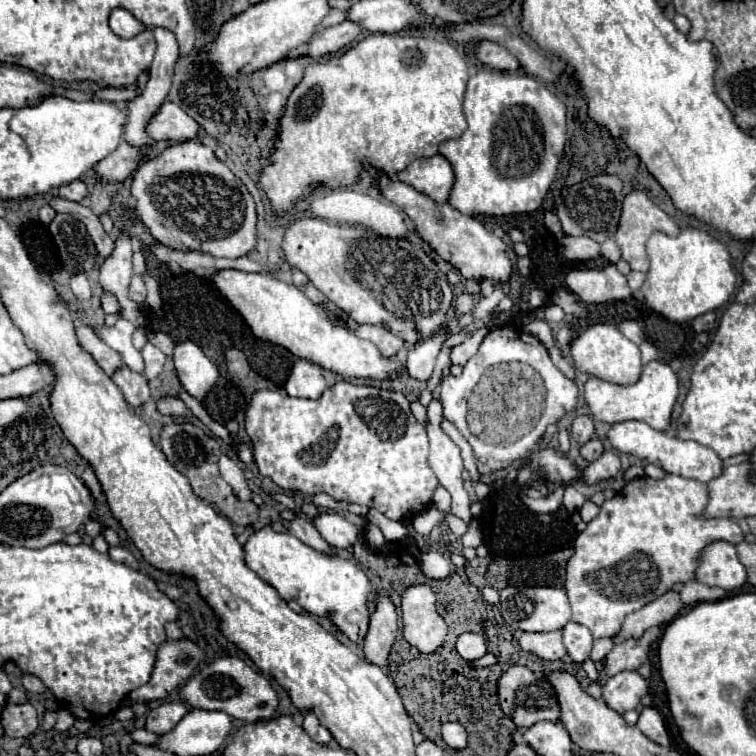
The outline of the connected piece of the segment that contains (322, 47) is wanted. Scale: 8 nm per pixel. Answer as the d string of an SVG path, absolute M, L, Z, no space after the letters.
M348 20L340 22L336 26L324 28L310 38L306 56L320 58L324 54L334 54L334 52L342 50L344 46L348 46L352 40L356 40L360 34L362 34L362 28L354 26L354 22L348 22Z

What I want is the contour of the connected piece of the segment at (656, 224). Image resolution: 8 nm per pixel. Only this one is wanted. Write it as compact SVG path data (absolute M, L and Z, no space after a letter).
M634 190L630 192L624 202L622 202L622 216L620 216L620 222L618 222L618 230L616 230L616 244L620 246L622 250L622 258L630 264L632 270L640 270L640 272L648 272L648 256L646 256L646 250L644 250L644 244L646 240L650 238L650 234L654 232L664 232L668 236L676 236L680 232L680 228L676 226L676 222L664 212L660 210L644 192L640 190Z

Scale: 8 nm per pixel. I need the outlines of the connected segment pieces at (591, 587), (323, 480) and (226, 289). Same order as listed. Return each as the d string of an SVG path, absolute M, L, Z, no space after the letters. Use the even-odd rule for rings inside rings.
M674 474L664 480L636 478L612 500L606 500L600 514L578 534L574 554L566 564L572 620L584 624L594 638L610 638L630 612L660 598L676 582L692 580L698 554L706 544L714 540L742 542L744 534L734 520L700 518L706 502L706 484ZM616 566L618 570L604 572Z
M336 382L318 400L304 400L290 398L278 390L260 390L252 396L246 410L246 432L252 440L254 460L260 474L280 488L300 490L304 494L324 492L340 502L376 508L390 520L406 520L426 510L434 490L440 486L426 462L426 430L410 412L410 402L402 392Z
M232 268L212 274L212 284L238 310L254 336L260 340L284 346L294 356L310 360L326 370L348 378L384 380L400 374L398 360L384 358L382 354L378 354L378 348L372 342L356 338L350 330L330 320L328 314L320 306L310 302L294 284L282 282L272 274L240 272Z

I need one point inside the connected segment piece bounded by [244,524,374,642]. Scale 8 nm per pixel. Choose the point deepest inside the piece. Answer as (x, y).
(323, 585)

